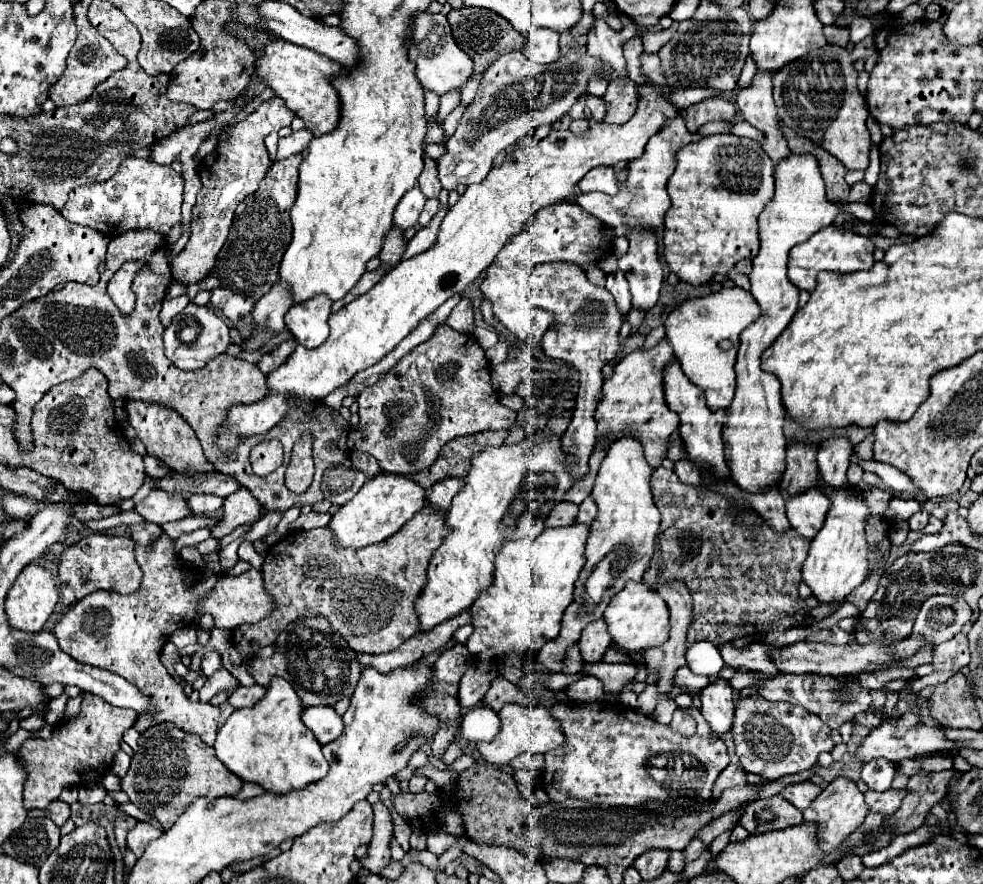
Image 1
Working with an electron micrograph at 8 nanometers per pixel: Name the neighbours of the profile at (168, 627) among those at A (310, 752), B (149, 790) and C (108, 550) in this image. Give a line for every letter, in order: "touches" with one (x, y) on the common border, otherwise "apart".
A: touches (216, 734)
B: touches (180, 728)
C: touches (113, 590)

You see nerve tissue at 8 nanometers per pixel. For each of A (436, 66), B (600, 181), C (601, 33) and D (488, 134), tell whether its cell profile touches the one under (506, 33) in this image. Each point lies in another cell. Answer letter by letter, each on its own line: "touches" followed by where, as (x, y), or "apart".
A: touches (459, 46)
B: apart
C: apart
D: touches (498, 57)

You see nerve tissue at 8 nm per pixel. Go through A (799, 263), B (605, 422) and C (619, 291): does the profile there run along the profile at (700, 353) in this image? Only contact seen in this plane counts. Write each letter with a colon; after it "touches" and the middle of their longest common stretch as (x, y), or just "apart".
A: apart
B: touches (670, 346)
C: apart

